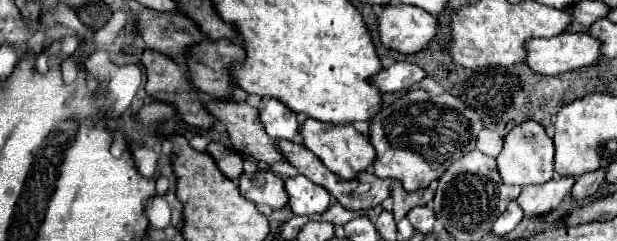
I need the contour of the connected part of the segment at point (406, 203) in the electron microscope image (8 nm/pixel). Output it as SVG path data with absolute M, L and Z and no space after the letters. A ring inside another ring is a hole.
M393 181L391 197L393 197L393 215L395 215L395 221L399 221L409 213L409 209L417 205L427 205L433 199L433 191L419 189L419 193L407 193L403 185L399 185L399 181Z

